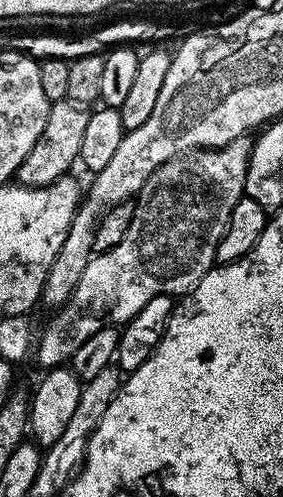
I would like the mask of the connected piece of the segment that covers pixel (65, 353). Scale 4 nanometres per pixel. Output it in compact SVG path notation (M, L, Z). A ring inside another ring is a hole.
M182 153L180 157L169 159L157 167L157 171L149 175L145 187L141 187L134 198L135 212L133 219L129 219L129 231L125 231L125 239L121 239L117 247L109 247L109 251L92 256L71 300L58 306L56 313L59 314L49 318L47 326L40 331L35 357L43 364L42 368L48 370L66 366L77 347L81 347L89 335L108 327L122 326L133 319L133 315L137 315L137 311L141 311L149 299L157 299L157 295L182 295L201 283L204 275L217 264L217 243L221 243L221 235L225 235L225 227L229 227L229 215L233 211L231 203L238 203L243 196L244 193L209 193L209 181L205 181L205 165L201 165L201 161L189 161L189 153Z

